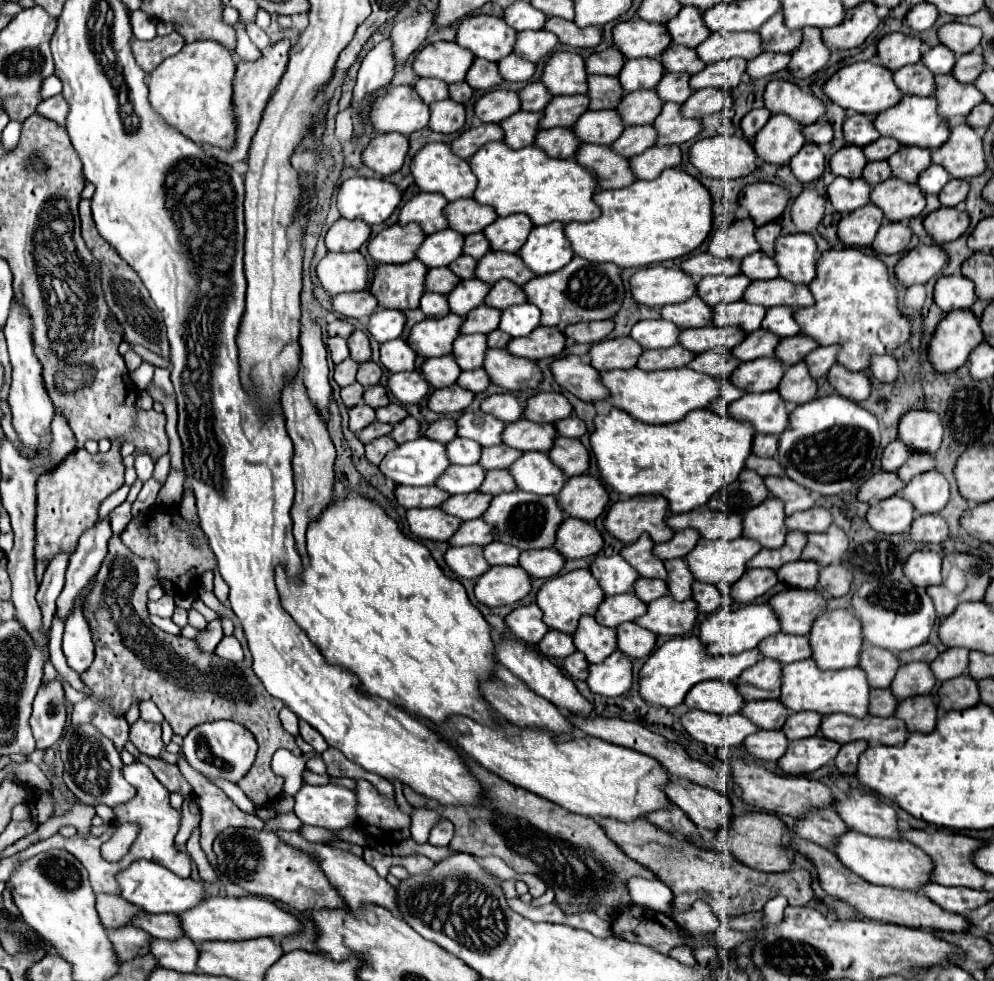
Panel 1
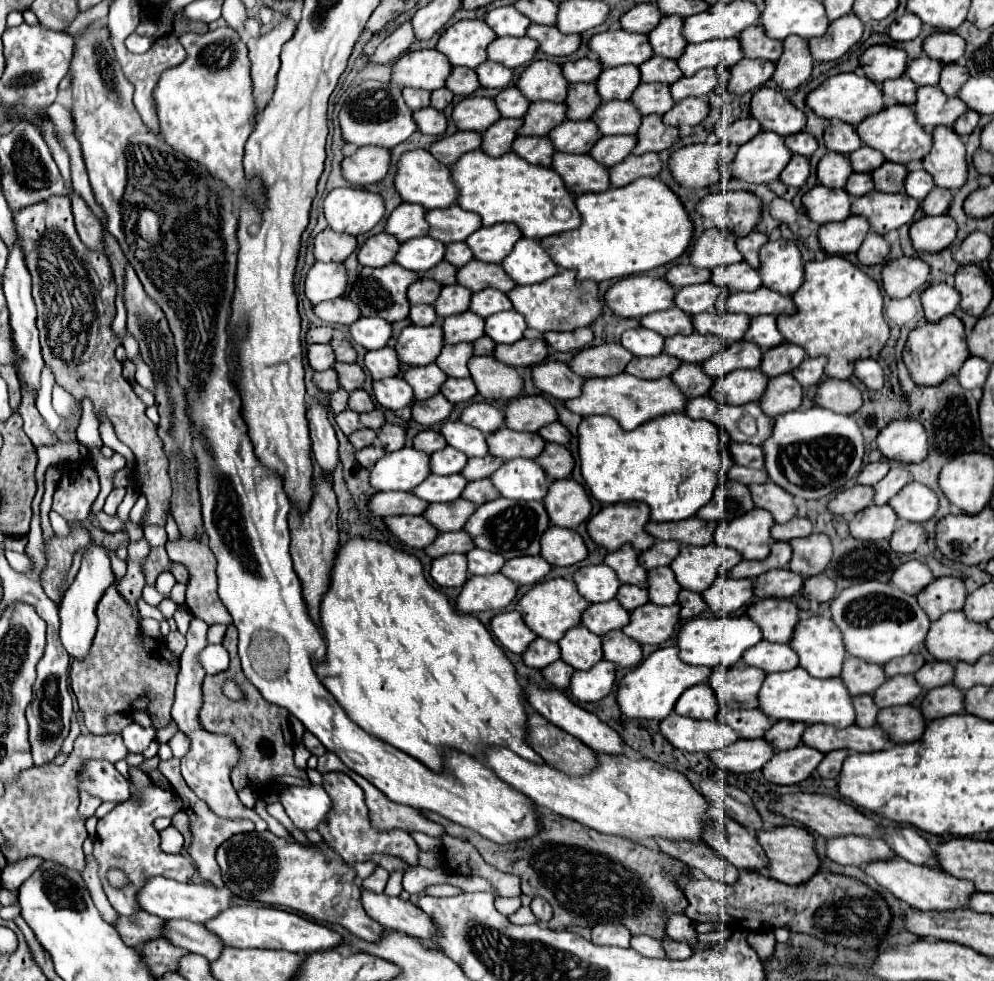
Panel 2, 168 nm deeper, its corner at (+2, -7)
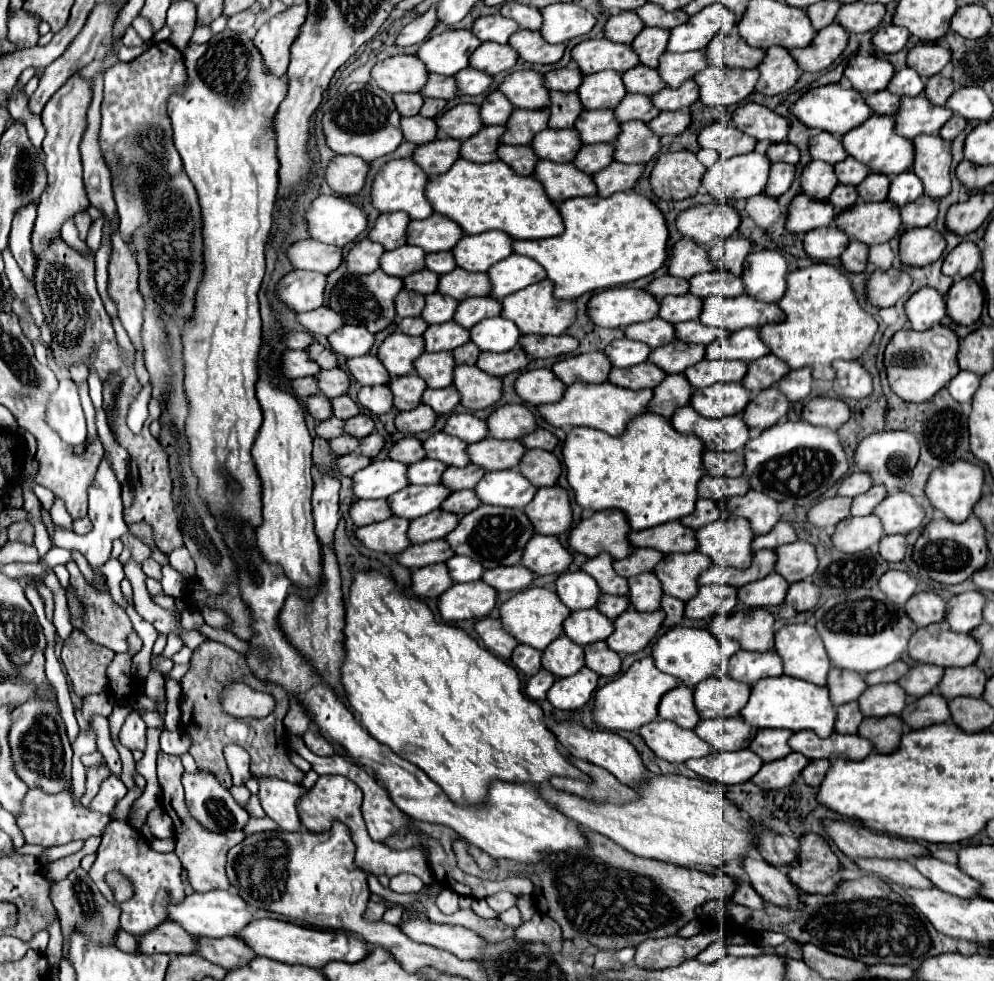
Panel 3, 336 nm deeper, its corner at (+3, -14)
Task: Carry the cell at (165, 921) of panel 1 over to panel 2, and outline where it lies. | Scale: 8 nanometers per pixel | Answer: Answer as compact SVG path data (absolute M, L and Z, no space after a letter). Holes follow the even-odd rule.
M182 919L166 921L164 935L170 943L188 949L190 953L204 955L208 961L216 961L226 947L216 933L206 929L202 923L190 923Z

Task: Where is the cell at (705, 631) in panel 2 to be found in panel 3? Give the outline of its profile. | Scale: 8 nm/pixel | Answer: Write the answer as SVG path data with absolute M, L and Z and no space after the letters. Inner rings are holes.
M671 628L669 632L665 632L653 646L653 660L655 666L665 672L665 674L673 674L677 676L683 684L687 686L695 686L697 682L713 676L721 664L729 664L729 658L733 654L737 654L741 650L737 640L729 640L729 638L715 638L709 630L699 630L699 628Z

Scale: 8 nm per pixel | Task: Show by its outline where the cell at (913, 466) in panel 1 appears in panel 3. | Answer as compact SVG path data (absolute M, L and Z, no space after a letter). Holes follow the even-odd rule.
M873 486L871 490L867 490L865 494L853 498L853 506L851 506L851 514L853 516L869 516L877 504L881 504L887 498L887 490L885 486Z

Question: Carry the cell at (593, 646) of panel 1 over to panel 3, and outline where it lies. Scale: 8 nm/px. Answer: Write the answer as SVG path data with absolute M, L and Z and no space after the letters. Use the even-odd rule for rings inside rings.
M565 634L555 638L543 652L543 668L557 678L567 678L585 668L585 652Z

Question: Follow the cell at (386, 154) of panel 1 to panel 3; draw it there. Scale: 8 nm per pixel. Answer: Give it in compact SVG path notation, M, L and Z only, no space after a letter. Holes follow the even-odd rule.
M335 156L325 172L327 184L341 196L353 196L363 190L369 164L357 156Z

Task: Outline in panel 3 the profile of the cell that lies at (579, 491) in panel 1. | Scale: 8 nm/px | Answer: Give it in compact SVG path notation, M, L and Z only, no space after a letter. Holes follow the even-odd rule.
M561 486L539 488L535 498L525 506L525 514L535 526L537 534L563 534L571 530L573 508L569 492Z

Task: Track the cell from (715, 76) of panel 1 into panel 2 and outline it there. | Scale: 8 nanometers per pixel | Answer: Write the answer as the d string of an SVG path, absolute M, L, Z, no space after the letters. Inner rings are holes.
M702 69L692 77L682 77L676 83L672 83L670 93L672 93L674 101L682 101L682 99L686 99L690 95L702 97L702 95L710 93L716 85L718 85L716 69Z

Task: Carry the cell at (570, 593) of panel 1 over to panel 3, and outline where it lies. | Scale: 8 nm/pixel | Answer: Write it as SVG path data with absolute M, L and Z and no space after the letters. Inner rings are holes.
M549 588L521 590L513 598L509 598L499 612L501 612L501 622L515 638L521 644L529 644L537 650L545 650L557 636L563 634L563 622L571 614L569 608L557 598L557 592Z

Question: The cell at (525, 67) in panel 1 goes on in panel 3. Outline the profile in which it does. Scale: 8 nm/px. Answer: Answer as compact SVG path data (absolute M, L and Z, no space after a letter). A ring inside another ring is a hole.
M465 68L455 74L455 80L457 80L459 92L469 94L469 96L477 96L477 94L483 94L491 86L493 76L481 72L481 70L475 70L475 68Z

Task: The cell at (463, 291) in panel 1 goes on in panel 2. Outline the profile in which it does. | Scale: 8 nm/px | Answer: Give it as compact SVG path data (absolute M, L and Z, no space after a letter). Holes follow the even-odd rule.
M448 285L442 287L436 303L434 303L434 311L440 319L456 315L456 313L464 313L470 305L470 291L464 289L462 285Z

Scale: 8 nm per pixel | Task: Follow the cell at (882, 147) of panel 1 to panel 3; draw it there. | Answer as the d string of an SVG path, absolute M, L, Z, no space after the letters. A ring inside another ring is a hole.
M849 156L843 162L835 164L835 174L837 174L837 178L839 178L841 184L853 184L853 186L857 186L857 184L863 182L865 176L871 174L871 170L863 162L857 162L855 158Z

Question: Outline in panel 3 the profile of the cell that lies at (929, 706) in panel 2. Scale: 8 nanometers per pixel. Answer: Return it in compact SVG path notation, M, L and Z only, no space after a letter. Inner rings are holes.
M931 692L927 696L917 698L913 704L909 704L901 712L901 718L909 728L925 728L925 726L949 722L951 714L949 714L947 700L941 698L941 694Z

